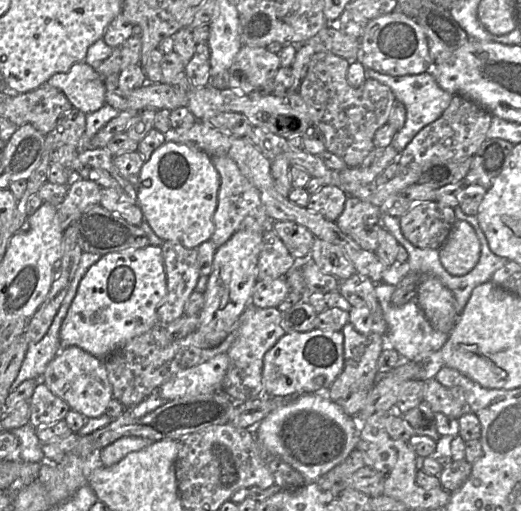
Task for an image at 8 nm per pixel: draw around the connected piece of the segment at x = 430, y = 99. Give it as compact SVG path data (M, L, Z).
M366 69L366 76L388 86L397 101L402 102L406 108L405 124L397 132L391 144L399 153L422 128L434 122L442 115L453 97L439 86L431 72L424 72L417 75L390 76L372 69Z

